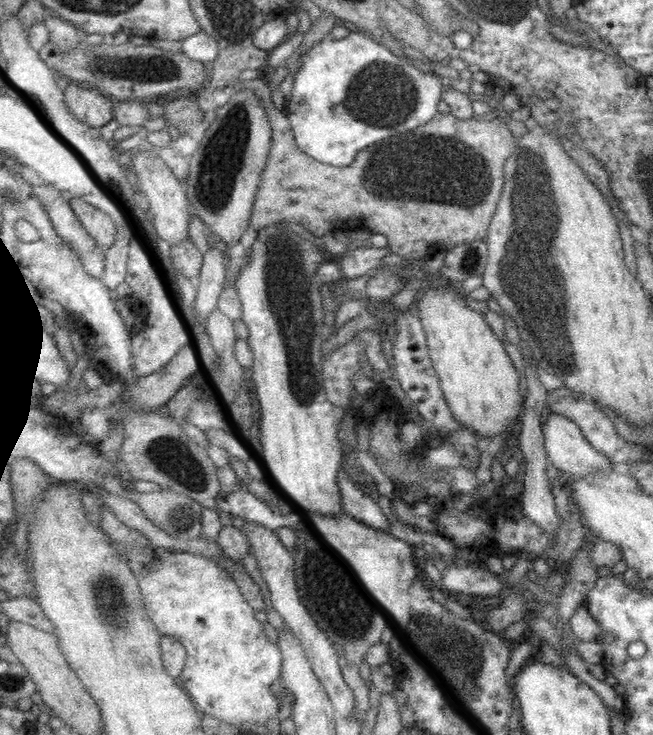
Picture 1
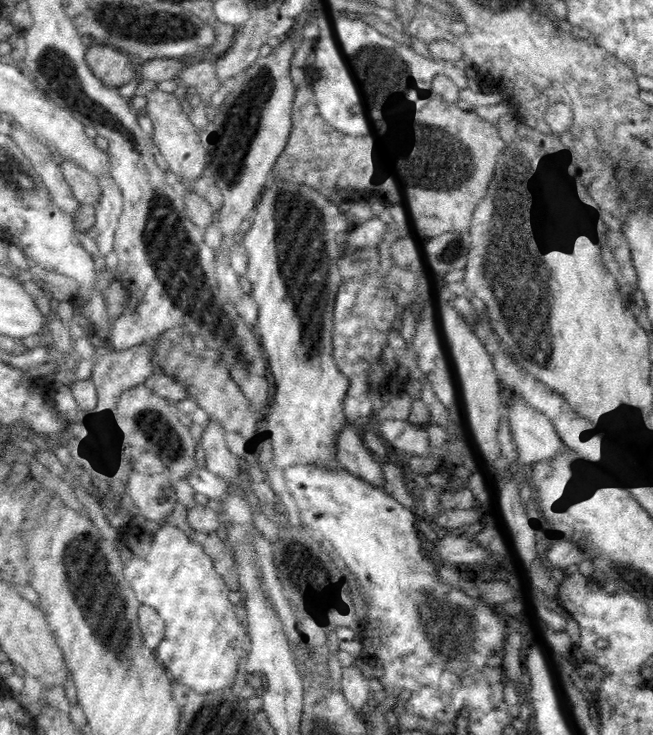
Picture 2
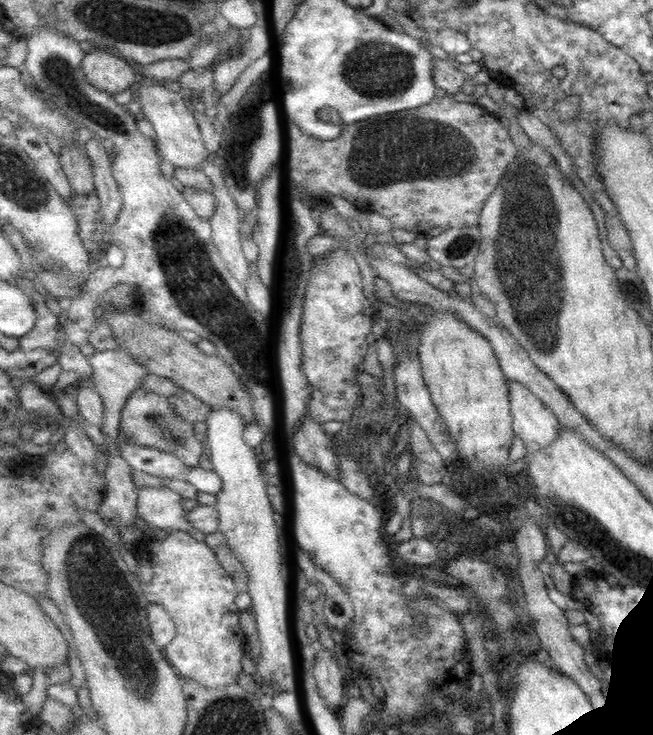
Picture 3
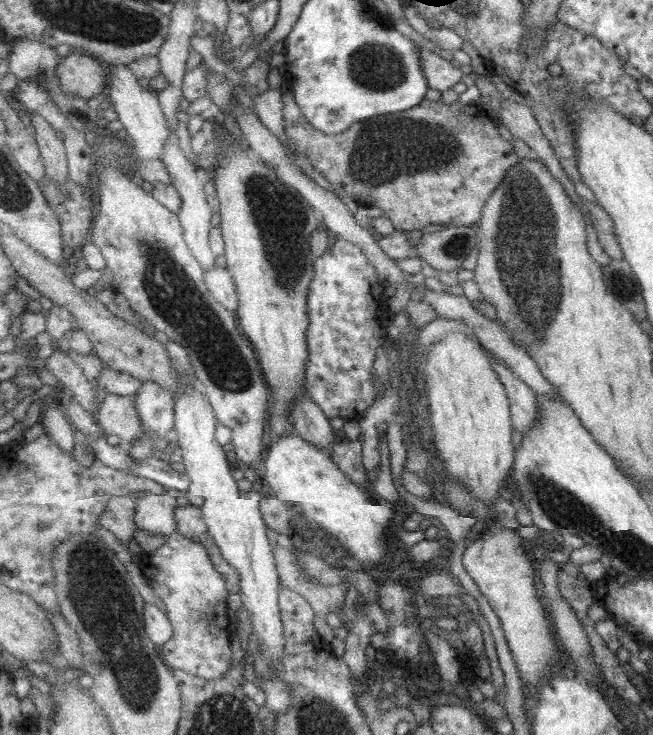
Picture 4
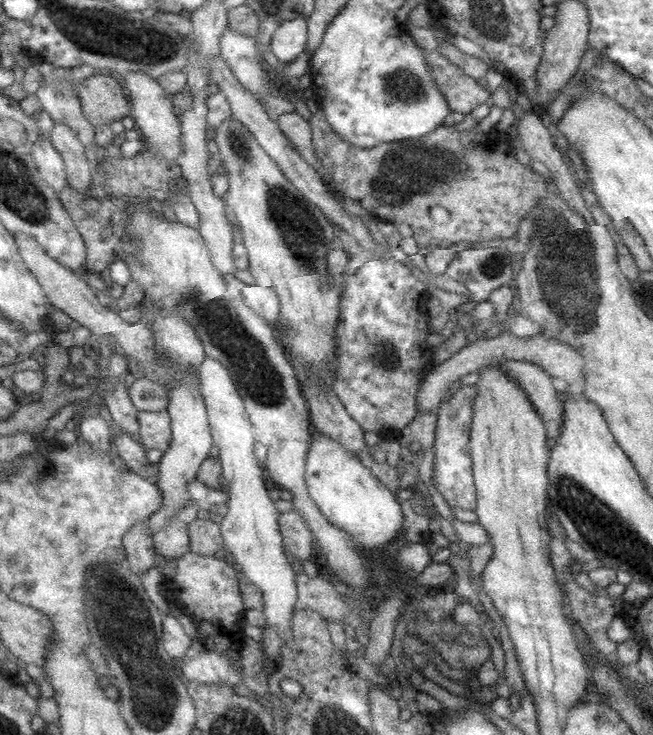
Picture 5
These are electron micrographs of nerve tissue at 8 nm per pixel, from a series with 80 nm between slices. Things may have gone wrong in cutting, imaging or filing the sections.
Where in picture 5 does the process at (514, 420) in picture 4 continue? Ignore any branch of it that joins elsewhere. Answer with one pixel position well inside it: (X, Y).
(537, 385)

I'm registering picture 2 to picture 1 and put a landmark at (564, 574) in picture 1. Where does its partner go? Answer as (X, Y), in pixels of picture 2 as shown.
(533, 566)

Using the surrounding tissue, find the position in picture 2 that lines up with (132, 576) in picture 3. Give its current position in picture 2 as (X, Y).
(126, 575)

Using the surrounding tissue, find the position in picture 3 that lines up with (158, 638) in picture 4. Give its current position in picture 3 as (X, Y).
(163, 637)

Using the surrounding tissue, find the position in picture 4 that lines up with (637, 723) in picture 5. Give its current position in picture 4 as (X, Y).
(618, 703)

